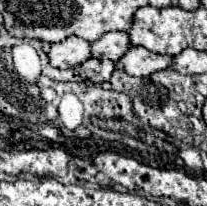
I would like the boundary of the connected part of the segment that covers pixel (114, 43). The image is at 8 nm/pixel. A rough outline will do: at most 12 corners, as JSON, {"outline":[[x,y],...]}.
{"outline":[[109,32],[93,42],[93,58],[117,62],[129,50],[127,32]]}

